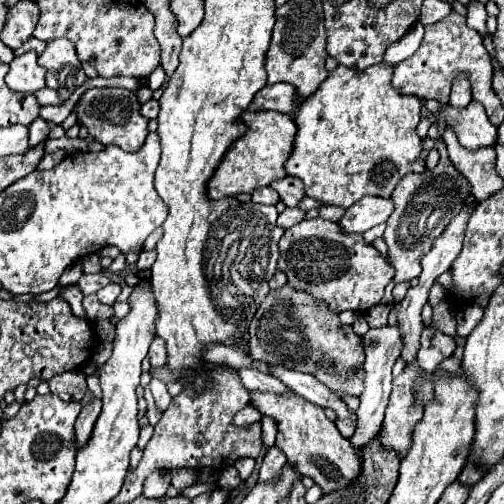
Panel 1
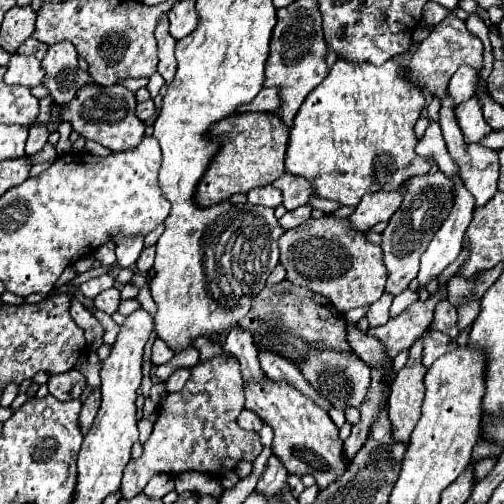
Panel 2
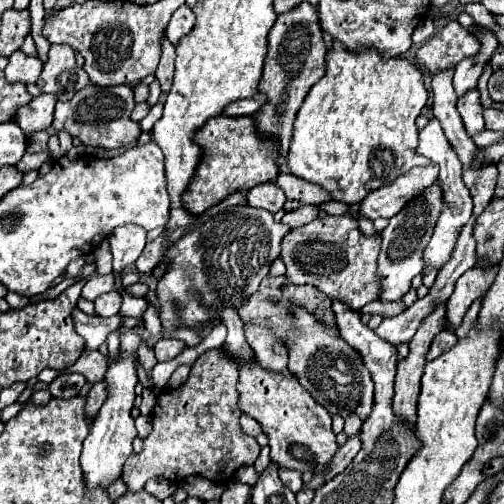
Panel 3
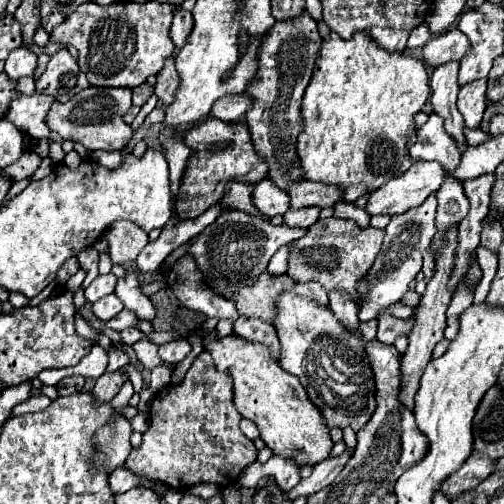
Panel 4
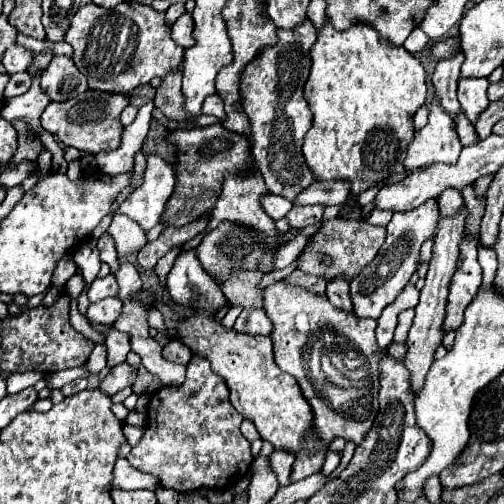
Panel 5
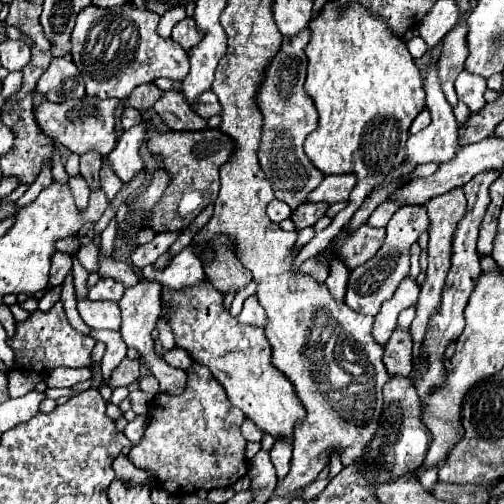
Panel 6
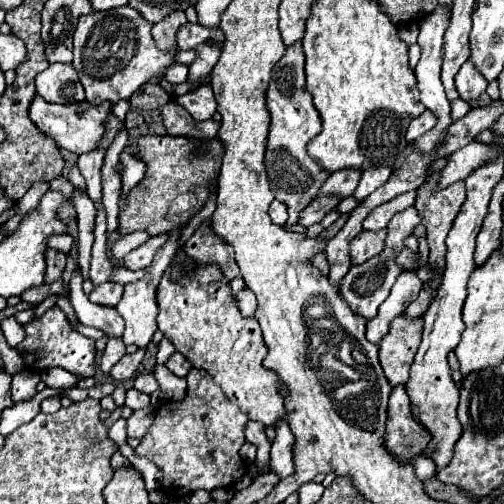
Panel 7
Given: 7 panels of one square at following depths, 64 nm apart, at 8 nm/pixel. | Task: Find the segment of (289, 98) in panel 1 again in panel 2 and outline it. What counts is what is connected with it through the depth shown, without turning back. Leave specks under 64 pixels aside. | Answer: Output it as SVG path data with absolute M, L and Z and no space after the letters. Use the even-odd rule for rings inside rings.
M262 88L262 92L250 104L242 104L238 112L276 112L280 104L280 88Z

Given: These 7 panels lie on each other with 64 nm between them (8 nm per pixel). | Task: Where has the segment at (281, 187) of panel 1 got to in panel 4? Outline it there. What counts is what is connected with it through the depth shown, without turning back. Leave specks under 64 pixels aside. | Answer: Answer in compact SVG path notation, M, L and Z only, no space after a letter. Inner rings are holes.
M300 180L296 184L288 184L288 196L290 196L292 210L304 208L304 206L328 208L340 200L340 188Z

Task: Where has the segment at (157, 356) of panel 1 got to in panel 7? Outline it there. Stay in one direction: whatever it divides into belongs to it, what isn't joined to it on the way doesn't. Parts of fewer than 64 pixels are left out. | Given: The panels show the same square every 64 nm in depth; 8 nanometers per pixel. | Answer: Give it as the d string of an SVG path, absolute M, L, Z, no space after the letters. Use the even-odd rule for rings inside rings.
M174 352L174 354L172 354L172 358L166 362L166 366L168 366L168 370L170 370L170 372L174 372L176 376L186 376L186 374L188 374L188 370L192 368L190 360L186 360L180 352Z

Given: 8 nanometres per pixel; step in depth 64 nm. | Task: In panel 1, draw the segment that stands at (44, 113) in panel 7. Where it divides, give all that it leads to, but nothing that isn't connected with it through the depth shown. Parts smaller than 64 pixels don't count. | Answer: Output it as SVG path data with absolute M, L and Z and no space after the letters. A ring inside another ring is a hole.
M92 88L86 90L78 106L78 122L88 126L90 136L102 144L118 144L126 152L136 152L148 136L148 118L140 114L140 102L134 92L124 88Z

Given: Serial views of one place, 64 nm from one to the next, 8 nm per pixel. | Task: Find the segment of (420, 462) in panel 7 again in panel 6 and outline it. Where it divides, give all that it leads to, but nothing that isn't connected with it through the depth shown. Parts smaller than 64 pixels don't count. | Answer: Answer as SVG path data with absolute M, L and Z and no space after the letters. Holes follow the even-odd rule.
M430 468L430 470L426 470L424 474L420 474L420 484L422 484L422 488L424 490L428 490L430 494L432 494L432 488L436 486L436 482L438 482L438 470L436 468Z

